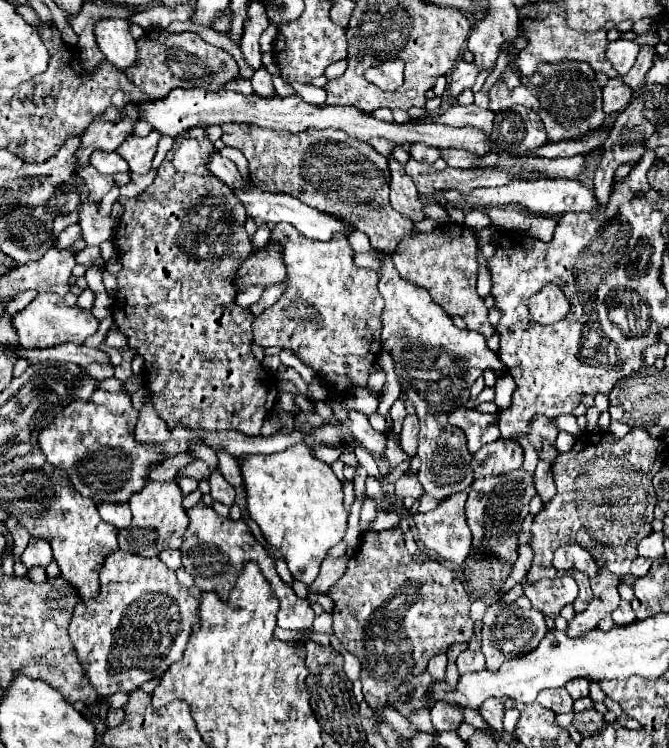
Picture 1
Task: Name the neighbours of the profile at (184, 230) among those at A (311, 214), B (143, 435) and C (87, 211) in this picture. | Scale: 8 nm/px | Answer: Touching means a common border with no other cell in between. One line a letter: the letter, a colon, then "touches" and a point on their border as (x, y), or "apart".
A: touches (239, 201)
B: touches (160, 416)
C: touches (113, 229)

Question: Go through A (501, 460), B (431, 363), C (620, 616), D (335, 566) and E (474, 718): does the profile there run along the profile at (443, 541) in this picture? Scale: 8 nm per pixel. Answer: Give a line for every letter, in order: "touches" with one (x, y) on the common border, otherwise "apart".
A: apart
B: touches (454, 494)
C: apart
D: apart
E: apart

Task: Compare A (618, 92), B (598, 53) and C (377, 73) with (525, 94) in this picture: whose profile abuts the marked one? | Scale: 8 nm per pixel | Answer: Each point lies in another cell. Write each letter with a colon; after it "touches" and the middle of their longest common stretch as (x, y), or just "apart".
A: touches (602, 103)
B: touches (558, 62)
C: apart

